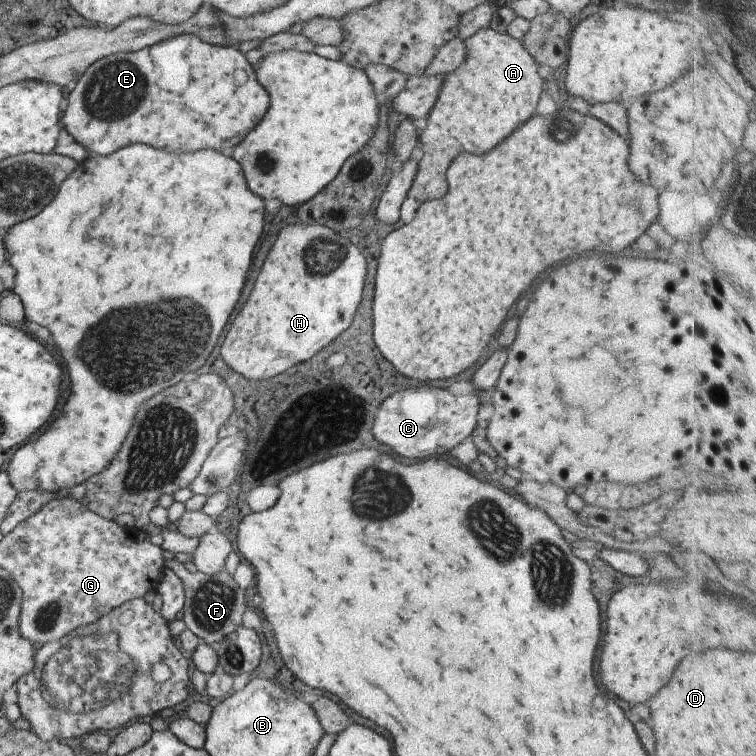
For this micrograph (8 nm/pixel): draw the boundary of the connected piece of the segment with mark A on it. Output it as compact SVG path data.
M479 29L462 43L465 51L463 62L455 70L442 76L436 102L426 116L424 129L417 136L422 154L406 194L417 202L441 198L445 194L445 168L455 158L455 154L463 150L471 154L481 154L493 148L533 114L539 95L545 91L542 87L543 80L537 75L536 60L523 48L520 41L506 32Z

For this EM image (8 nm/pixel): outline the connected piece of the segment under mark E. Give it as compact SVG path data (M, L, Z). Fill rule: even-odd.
M181 33L156 42L147 48L140 48L130 53L113 53L90 64L76 80L75 87L69 92L67 106L63 110L63 116L60 116L60 124L65 132L68 132L69 136L76 140L78 145L88 150L91 155L108 155L115 152L117 148L121 148L125 144L133 144L133 142L143 142L143 144L147 144L151 148L165 148L169 152L183 152L183 150L185 152L195 152L195 150L201 150L201 148L227 150L227 148L239 144L245 138L245 134L263 118L269 102L270 98L267 98L267 92L257 84L251 66L246 61L244 54L241 54L237 48L227 45L212 45L195 35Z

